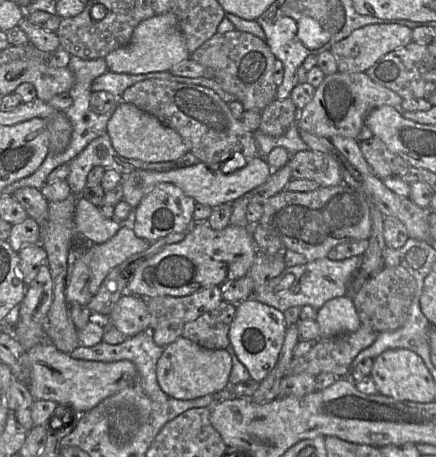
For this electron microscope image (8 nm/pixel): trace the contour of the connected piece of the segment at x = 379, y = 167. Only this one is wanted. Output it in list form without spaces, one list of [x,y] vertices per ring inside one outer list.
[[[377,137],[359,142],[359,147],[372,169],[372,174],[381,180],[404,174],[410,167],[402,157],[392,153]]]

